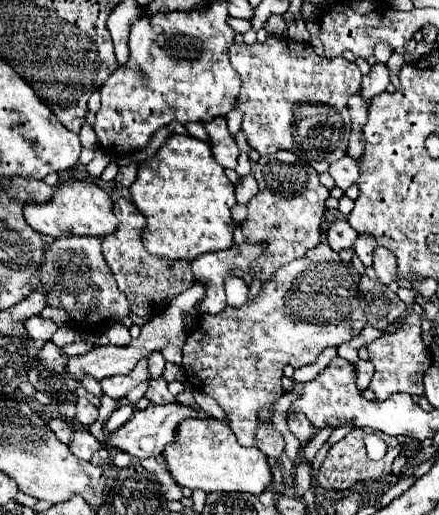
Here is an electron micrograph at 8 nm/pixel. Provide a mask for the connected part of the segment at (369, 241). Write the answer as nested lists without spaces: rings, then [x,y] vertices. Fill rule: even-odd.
[[[360,233],[356,243],[354,243],[354,251],[360,257],[360,261],[364,263],[364,267],[372,267],[372,251],[376,247],[376,239],[370,233]]]

